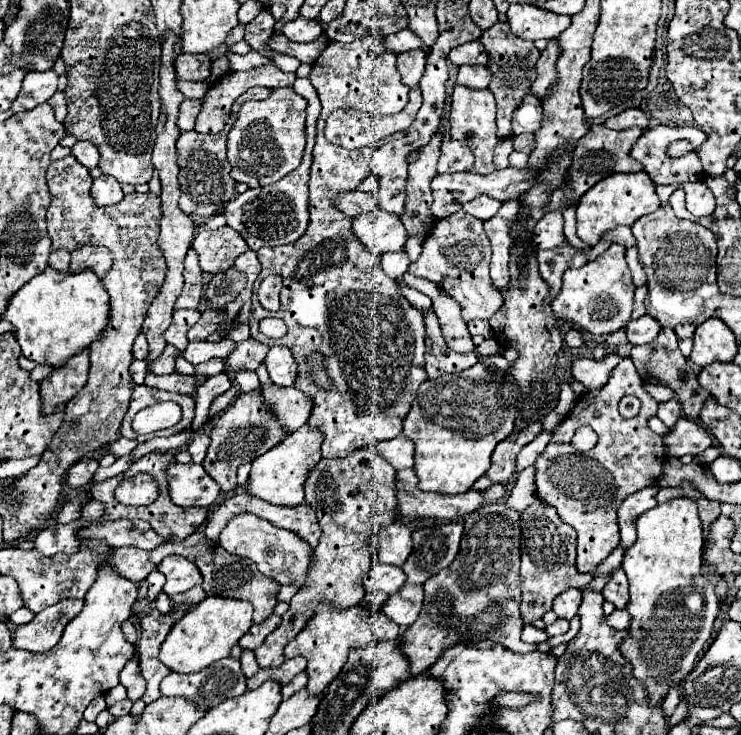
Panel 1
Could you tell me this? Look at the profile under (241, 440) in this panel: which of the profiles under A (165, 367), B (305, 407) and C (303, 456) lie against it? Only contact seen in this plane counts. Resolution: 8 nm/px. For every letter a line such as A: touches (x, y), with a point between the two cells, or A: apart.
A: apart
B: touches (272, 411)
C: touches (271, 448)

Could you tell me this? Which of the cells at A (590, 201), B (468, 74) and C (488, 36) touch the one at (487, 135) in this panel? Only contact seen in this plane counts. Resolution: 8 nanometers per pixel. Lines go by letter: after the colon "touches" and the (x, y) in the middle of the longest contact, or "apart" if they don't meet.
A: apart
B: touches (471, 86)
C: touches (495, 112)

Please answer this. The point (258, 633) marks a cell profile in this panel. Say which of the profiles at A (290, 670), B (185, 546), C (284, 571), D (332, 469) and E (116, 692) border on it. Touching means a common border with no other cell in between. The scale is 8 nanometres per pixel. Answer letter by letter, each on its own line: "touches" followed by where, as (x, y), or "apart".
A: apart
B: touches (264, 621)
C: apart
D: touches (268, 634)
E: apart

